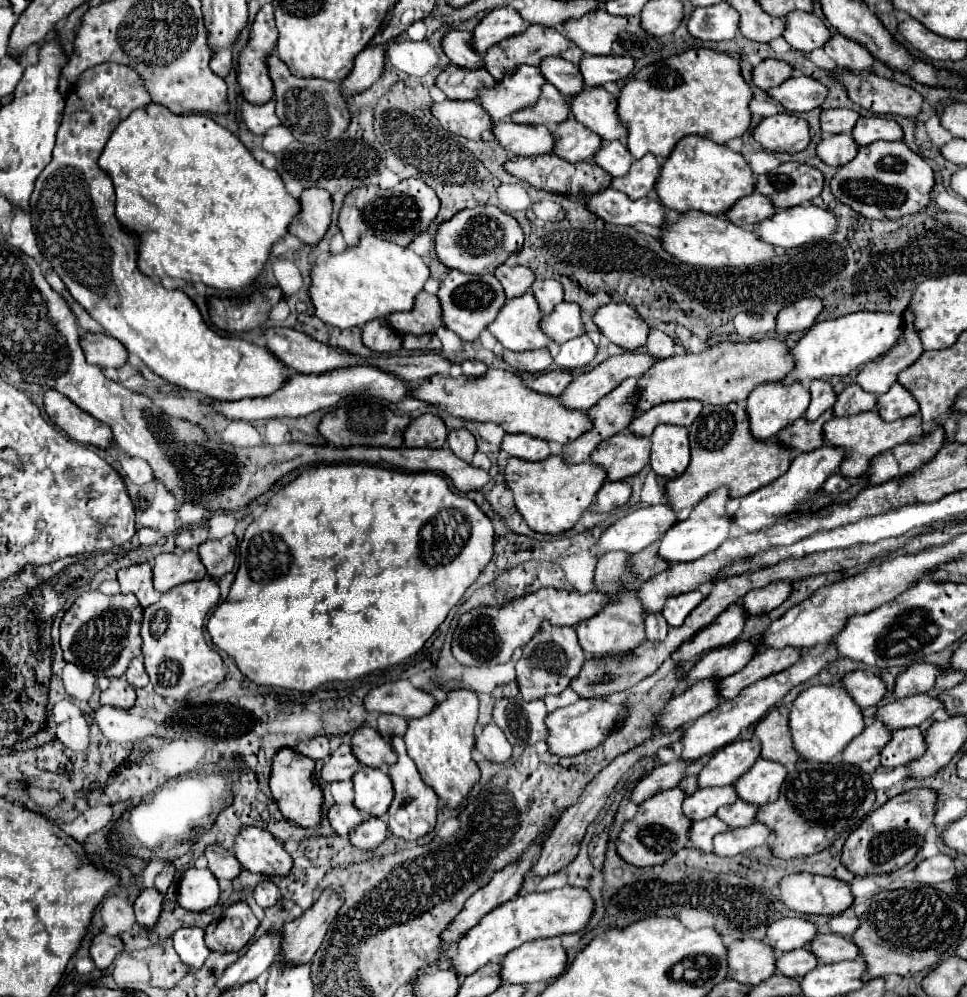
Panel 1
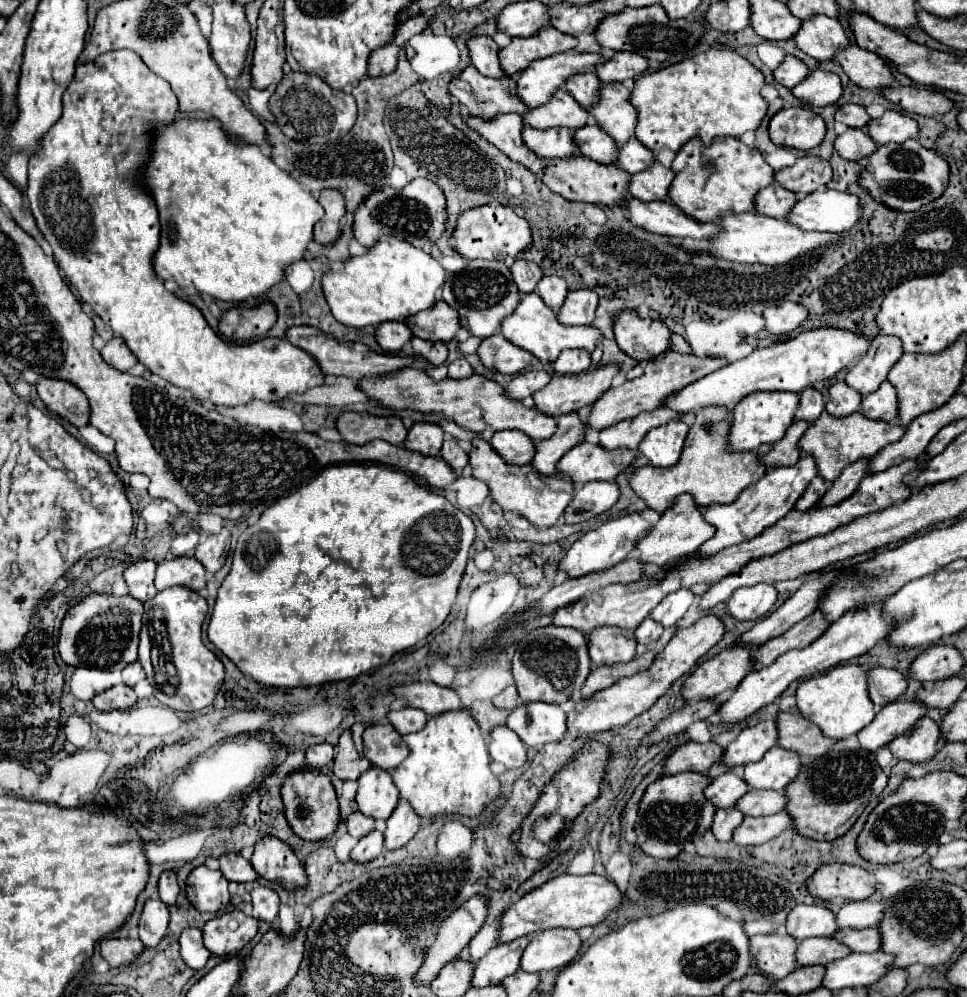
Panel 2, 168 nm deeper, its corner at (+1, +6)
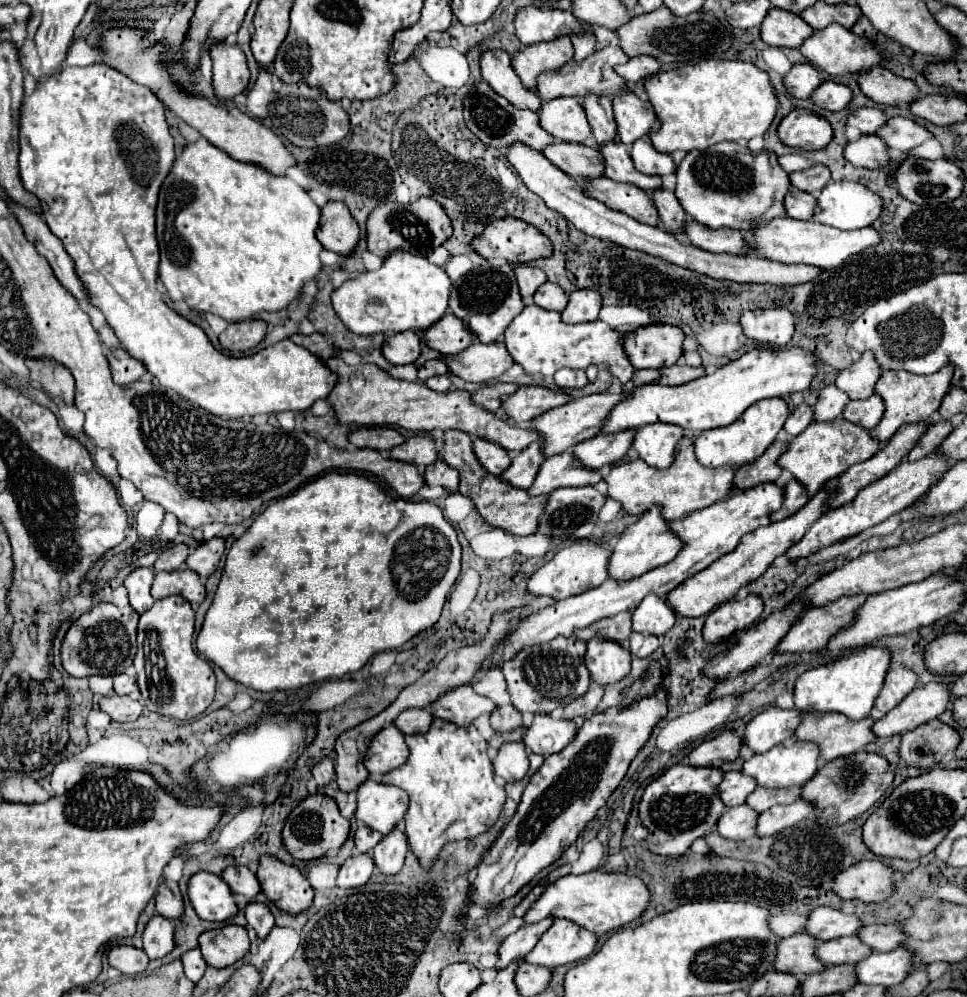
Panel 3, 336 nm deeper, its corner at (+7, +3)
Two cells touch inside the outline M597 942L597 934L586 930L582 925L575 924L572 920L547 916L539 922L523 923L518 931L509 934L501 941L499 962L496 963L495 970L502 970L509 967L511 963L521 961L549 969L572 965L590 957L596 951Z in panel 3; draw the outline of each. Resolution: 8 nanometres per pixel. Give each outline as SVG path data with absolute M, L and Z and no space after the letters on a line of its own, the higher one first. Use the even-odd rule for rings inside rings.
M547 916L539 922L523 923L518 931L503 939L499 948L499 962L496 963L495 970L502 970L509 967L511 963L523 961L554 920L553 917Z
M555 919L523 961L549 969L584 961L596 951L597 934L568 919Z

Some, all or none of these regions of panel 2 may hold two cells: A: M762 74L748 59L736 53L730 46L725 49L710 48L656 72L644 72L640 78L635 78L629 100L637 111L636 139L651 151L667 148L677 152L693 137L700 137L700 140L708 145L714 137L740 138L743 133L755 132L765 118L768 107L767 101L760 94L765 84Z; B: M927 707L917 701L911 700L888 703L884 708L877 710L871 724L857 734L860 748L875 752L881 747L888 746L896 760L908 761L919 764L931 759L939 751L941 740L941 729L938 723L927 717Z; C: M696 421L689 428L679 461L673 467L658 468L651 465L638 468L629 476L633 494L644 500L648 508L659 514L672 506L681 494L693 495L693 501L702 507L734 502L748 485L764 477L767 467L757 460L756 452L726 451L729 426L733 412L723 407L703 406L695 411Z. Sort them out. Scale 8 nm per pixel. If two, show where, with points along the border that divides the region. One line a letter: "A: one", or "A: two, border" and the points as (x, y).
A: one
B: two, border (924, 716), (922, 715), (888, 745)
C: one

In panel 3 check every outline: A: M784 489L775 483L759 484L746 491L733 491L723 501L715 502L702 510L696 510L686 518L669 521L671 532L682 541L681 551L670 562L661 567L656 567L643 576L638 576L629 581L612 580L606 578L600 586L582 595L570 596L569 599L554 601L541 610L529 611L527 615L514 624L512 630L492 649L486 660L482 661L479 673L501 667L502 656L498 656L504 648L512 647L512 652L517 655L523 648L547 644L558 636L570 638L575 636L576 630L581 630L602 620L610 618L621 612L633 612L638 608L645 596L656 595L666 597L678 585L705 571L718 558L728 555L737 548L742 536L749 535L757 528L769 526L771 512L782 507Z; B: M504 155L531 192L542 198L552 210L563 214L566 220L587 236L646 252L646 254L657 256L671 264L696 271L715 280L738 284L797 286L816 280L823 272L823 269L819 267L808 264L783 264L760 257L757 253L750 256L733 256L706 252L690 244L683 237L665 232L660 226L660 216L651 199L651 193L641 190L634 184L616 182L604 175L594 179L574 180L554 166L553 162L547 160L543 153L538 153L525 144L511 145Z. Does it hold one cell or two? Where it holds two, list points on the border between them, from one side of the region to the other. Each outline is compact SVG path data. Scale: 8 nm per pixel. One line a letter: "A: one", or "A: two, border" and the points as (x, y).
A: one
B: two, border (579, 181), (585, 192), (599, 199), (607, 207), (622, 211), (643, 223), (659, 226)

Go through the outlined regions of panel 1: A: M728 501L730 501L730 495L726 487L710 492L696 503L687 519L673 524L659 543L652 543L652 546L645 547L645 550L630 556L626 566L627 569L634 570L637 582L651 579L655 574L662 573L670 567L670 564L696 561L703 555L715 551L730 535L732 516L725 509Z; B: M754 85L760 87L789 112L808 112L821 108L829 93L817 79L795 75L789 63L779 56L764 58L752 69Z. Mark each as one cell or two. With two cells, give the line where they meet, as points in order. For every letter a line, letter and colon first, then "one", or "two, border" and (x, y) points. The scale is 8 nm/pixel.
A: two, border (659, 543), (656, 554), (669, 564)
B: two, border (794, 75), (781, 84), (766, 90)

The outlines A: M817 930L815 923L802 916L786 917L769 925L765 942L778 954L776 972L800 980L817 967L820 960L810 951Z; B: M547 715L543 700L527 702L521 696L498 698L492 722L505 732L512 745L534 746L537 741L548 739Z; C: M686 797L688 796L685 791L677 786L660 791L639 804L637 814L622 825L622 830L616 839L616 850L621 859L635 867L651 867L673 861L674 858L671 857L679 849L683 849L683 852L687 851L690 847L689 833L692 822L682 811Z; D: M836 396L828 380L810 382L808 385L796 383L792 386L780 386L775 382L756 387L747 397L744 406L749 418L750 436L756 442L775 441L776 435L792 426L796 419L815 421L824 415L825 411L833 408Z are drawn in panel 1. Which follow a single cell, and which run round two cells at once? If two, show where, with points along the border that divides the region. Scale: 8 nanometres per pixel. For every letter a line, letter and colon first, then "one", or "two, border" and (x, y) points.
A: two, border (809, 948), (795, 948), (778, 956)
B: one
C: one
D: two, border (807, 385), (809, 401), (804, 417)

